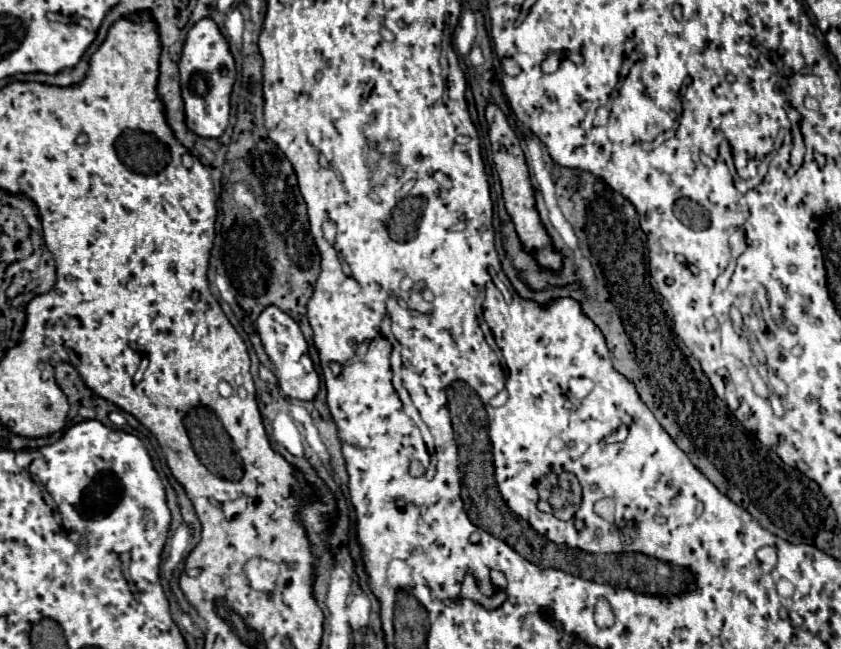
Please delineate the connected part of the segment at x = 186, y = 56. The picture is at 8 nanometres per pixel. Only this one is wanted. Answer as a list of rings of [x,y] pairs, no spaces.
[[[204,18],[188,32],[180,58],[180,88],[184,98],[184,124],[200,138],[220,138],[230,118],[230,92],[236,78],[234,58],[218,26]]]

